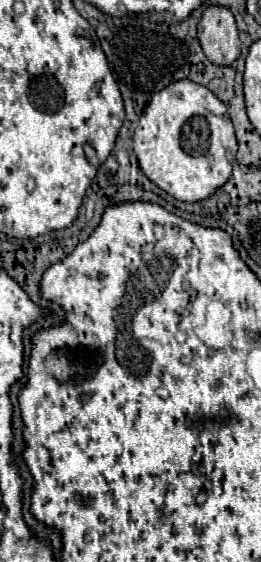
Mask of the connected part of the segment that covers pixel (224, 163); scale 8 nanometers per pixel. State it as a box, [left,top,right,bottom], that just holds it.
[134,79,236,203]

